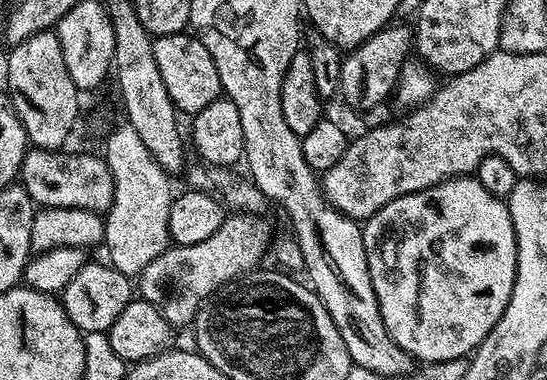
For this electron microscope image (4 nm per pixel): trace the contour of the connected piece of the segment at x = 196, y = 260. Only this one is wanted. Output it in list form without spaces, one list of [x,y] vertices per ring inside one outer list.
[[[232,213],[222,225],[218,225],[218,229],[214,229],[214,233],[210,233],[210,237],[206,237],[206,241],[185,247],[169,246],[140,271],[139,298],[154,305],[154,309],[158,309],[173,328],[180,329],[183,323],[191,324],[204,300],[212,298],[225,283],[231,283],[261,266],[260,258],[267,247],[269,250],[270,239],[268,243],[267,225],[256,218],[260,217],[252,213]]]

